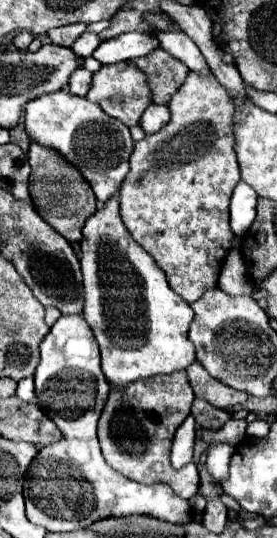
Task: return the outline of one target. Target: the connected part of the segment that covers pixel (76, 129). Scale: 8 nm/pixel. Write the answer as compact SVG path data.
M68 89L46 93L26 105L26 133L30 141L54 149L66 157L66 161L72 163L90 183L100 205L118 193L128 173L128 159L134 143L128 127L122 125L122 121L106 115L98 103L78 97Z

